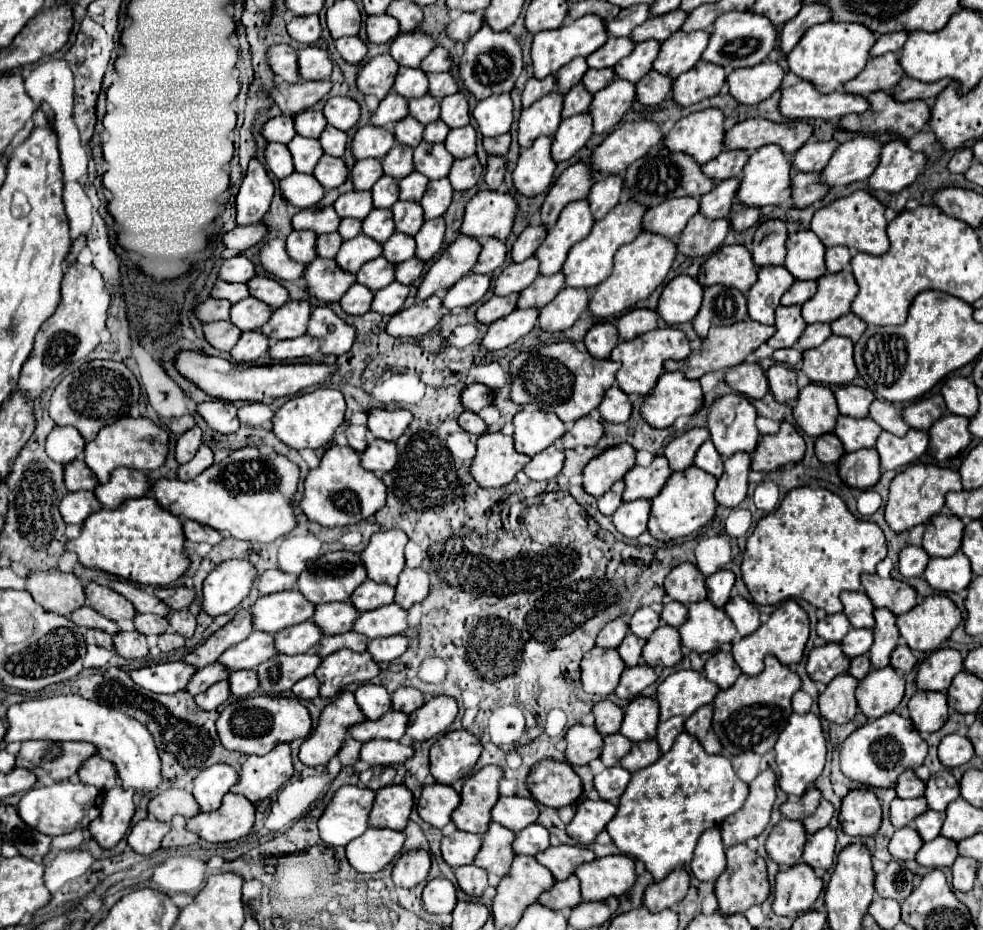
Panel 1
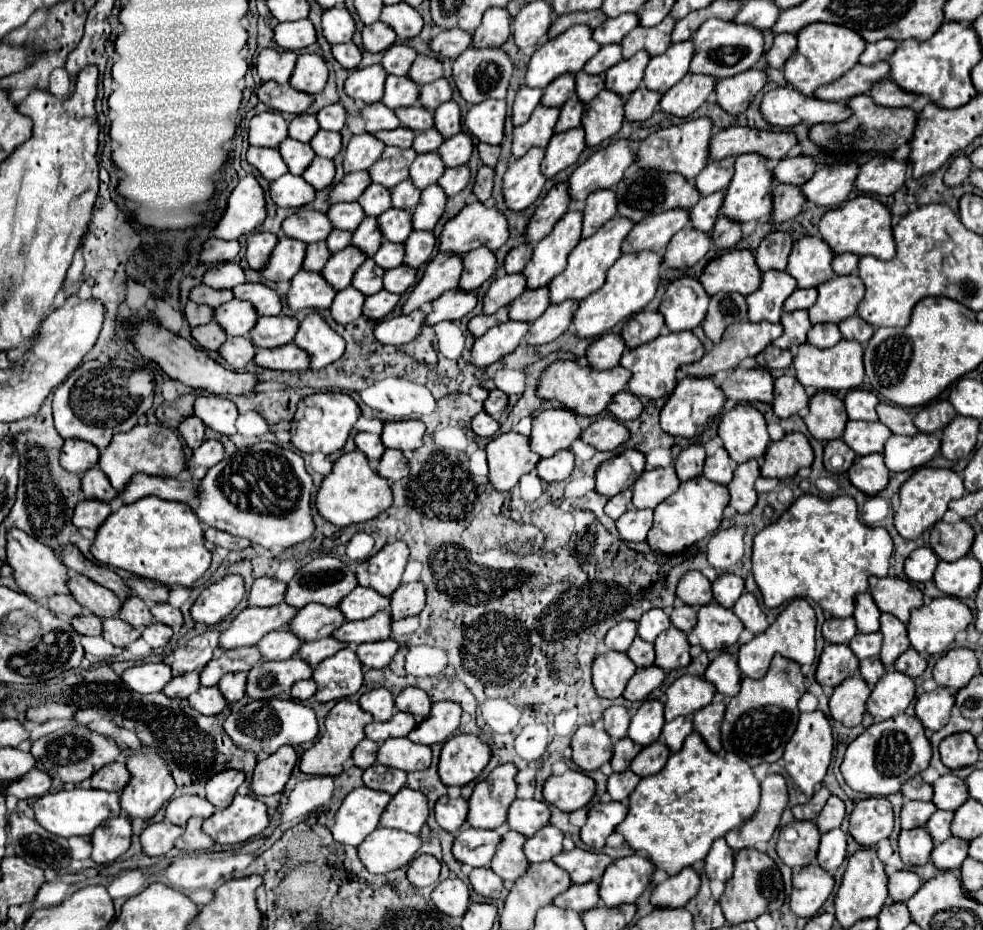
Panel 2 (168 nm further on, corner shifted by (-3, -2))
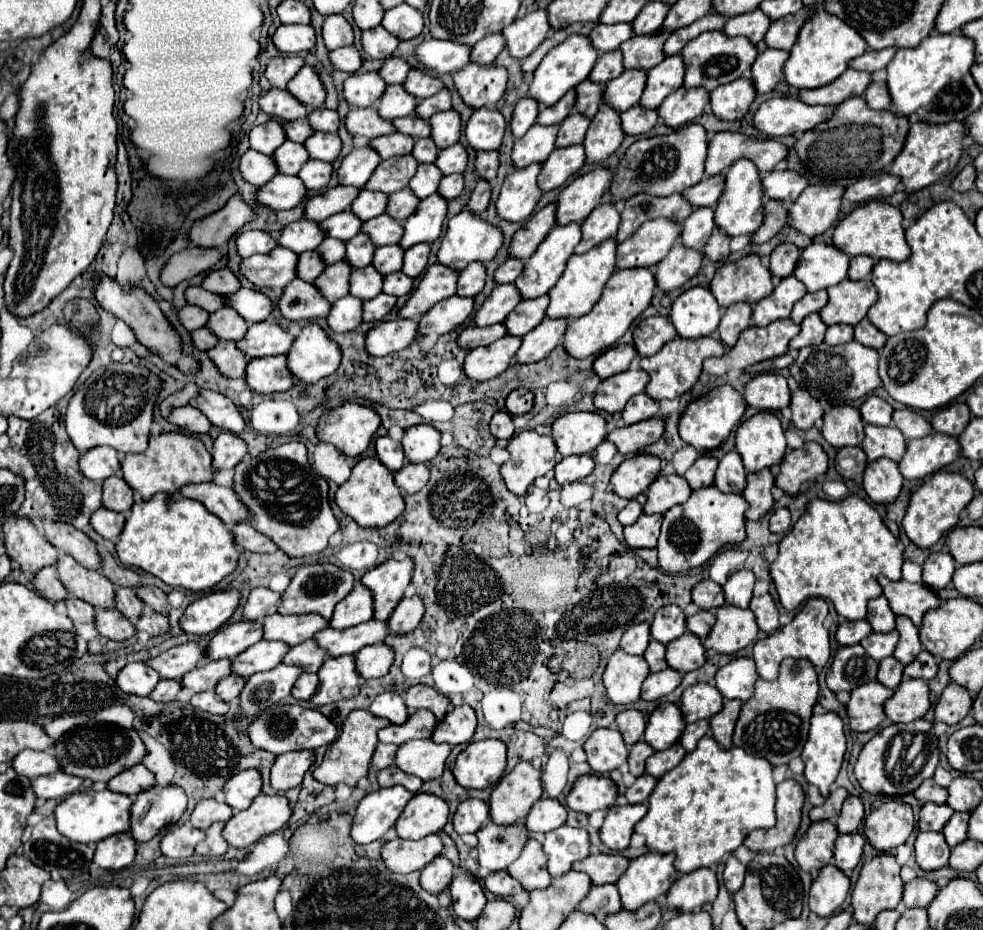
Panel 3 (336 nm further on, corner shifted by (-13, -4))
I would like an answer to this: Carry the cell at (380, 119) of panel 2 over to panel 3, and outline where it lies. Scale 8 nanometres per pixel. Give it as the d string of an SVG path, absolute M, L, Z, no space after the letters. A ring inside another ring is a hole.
M373 106L351 108L345 118L345 128L351 136L365 136L365 138L377 138L377 136L385 136L385 134L395 132L391 122L379 118L379 114Z

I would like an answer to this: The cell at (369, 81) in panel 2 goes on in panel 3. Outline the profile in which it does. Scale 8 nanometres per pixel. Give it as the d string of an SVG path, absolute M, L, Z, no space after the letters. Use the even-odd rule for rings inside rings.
M377 72L353 74L343 84L343 98L347 100L349 106L367 108L367 106L377 104L385 86L387 84L383 84L383 80Z

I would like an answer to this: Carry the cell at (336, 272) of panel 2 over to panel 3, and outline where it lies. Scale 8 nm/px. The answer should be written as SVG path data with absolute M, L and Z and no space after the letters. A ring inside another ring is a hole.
M341 260L341 262L327 266L313 280L313 286L333 304L335 300L349 294L349 274L351 274L351 266L345 260Z

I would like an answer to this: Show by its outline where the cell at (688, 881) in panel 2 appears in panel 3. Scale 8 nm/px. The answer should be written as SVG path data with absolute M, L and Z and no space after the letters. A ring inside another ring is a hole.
M711 868L679 876L667 892L667 908L675 912L693 912L703 904L711 904L717 896L717 876Z

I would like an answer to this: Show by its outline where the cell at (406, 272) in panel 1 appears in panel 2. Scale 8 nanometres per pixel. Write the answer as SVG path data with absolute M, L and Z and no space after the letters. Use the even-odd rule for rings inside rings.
M405 264L391 268L391 270L385 272L383 288L389 290L389 292L395 292L395 294L403 294L407 288L413 286L415 274L417 274L417 270L413 270L411 266L405 266Z

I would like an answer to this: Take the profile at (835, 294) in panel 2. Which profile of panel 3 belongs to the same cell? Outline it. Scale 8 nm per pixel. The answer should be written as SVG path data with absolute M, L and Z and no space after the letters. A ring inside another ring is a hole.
M849 278L827 288L829 302L819 312L827 326L833 324L859 324L867 310L877 302L877 288L871 280L851 282Z

